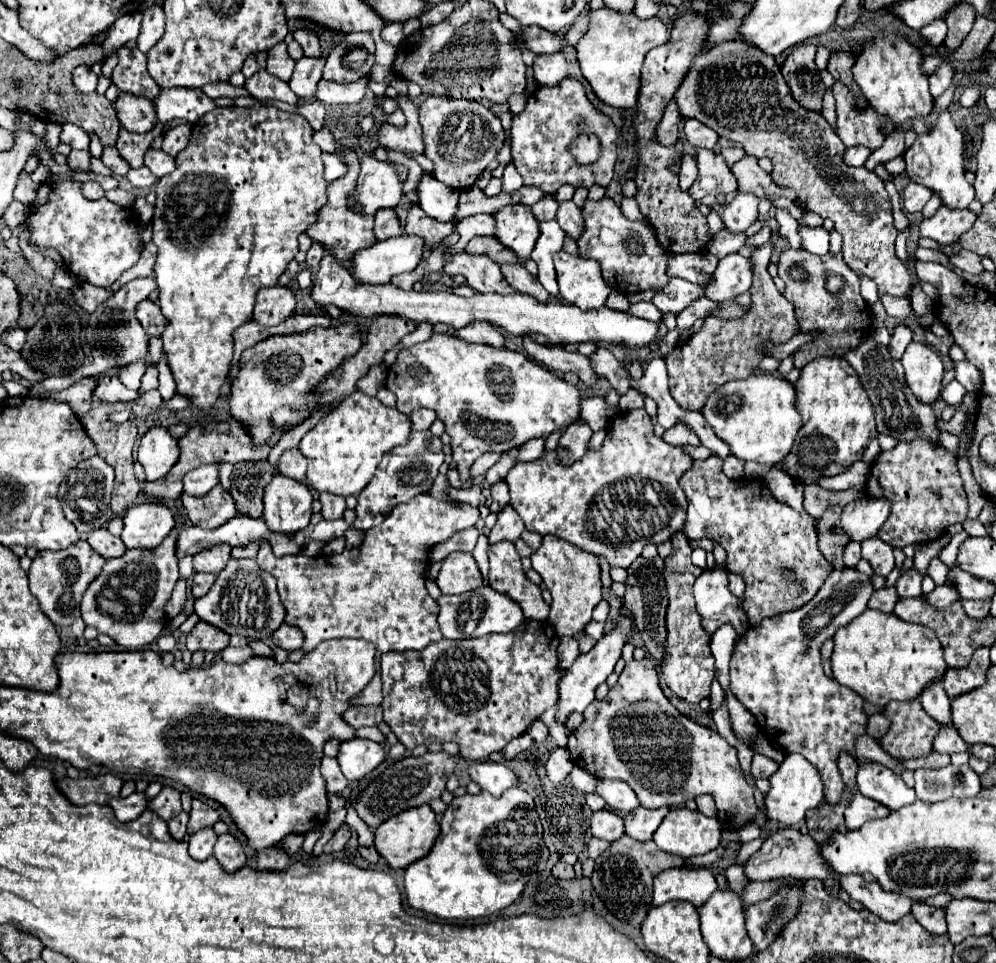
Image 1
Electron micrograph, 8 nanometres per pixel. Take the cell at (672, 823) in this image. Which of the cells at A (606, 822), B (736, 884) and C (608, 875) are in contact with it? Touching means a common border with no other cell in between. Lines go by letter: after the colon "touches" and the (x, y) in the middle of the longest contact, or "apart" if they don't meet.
A: apart
B: apart
C: touches (667, 851)

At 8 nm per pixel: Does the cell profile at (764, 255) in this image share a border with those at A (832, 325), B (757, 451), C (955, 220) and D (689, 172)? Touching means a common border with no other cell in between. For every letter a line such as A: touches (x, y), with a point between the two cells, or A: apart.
A: touches (793, 310)
B: touches (726, 383)
C: apart
D: apart

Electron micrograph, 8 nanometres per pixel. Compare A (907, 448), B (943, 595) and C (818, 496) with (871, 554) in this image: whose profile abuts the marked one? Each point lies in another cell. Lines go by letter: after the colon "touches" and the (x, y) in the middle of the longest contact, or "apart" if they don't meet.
A: touches (884, 541)
B: apart
C: apart

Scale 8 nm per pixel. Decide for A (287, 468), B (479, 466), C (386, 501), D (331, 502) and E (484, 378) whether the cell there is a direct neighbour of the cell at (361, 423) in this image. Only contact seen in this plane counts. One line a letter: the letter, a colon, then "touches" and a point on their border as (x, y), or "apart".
A: touches (306, 462)
B: apart
C: touches (381, 460)
D: touches (333, 494)
E: touches (401, 411)

